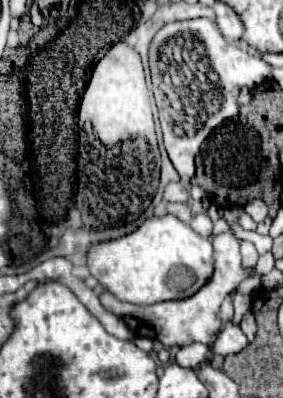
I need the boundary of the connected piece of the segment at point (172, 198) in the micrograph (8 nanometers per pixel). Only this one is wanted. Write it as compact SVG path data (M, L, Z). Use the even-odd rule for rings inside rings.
M171 182L167 188L165 188L165 194L163 194L165 200L169 202L187 202L189 200L189 192L183 184L179 182Z

